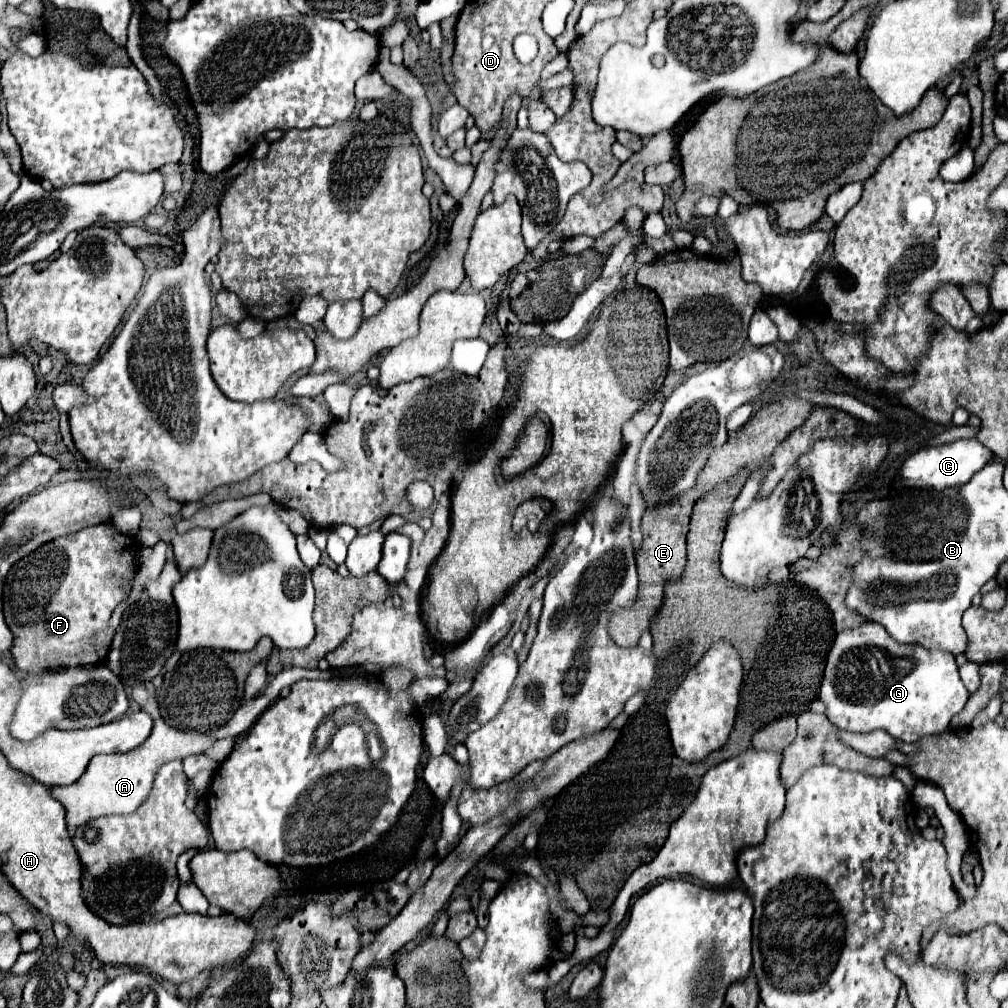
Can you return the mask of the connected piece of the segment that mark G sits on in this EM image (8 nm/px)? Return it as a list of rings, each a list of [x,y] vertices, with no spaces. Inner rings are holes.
[[[864,623],[838,633],[828,653],[818,695],[826,705],[826,717],[836,727],[854,733],[884,729],[904,743],[916,743],[922,735],[944,733],[950,719],[964,709],[968,697],[954,655],[898,643],[878,623]]]

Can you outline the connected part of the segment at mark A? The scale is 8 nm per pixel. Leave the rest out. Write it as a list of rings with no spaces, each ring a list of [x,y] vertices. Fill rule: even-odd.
[[[160,717],[154,721],[152,735],[130,753],[116,755],[96,755],[86,767],[80,781],[66,787],[52,787],[50,793],[60,801],[66,809],[66,825],[70,829],[80,827],[82,823],[104,817],[104,815],[124,815],[136,811],[142,801],[150,795],[154,777],[158,769],[174,759],[186,759],[188,755],[200,755],[214,745],[214,737],[210,733],[186,733],[168,727]]]

